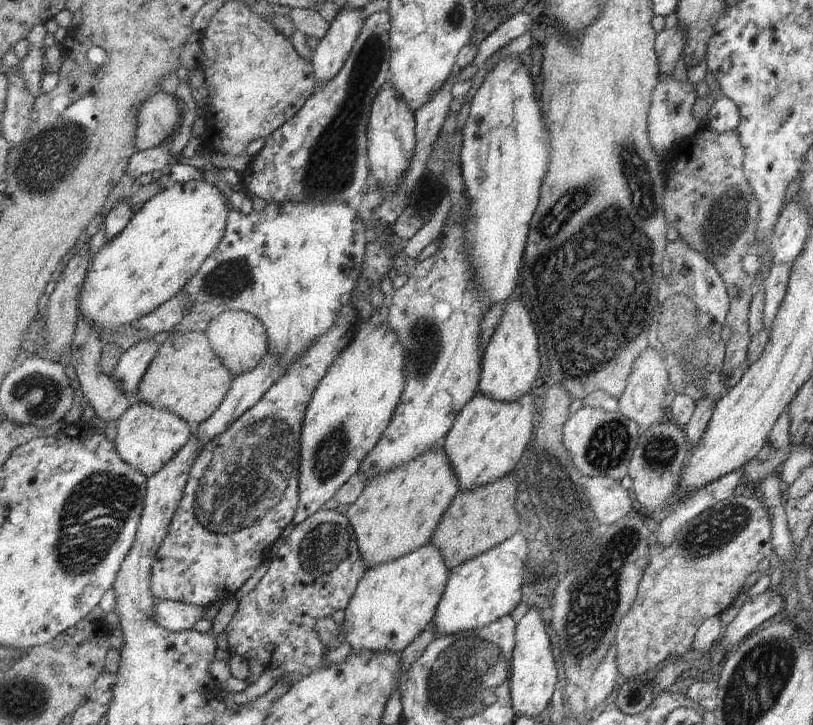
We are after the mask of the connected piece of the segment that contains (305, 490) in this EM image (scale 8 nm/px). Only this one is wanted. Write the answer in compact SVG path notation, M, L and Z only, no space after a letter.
M369 320L357 331L355 337L328 367L328 372L318 383L317 389L305 410L301 426L299 460L299 501L292 526L300 524L320 510L338 489L346 484L354 473L359 472L360 463L378 444L388 428L396 406L405 387L405 349L388 324L374 325Z

